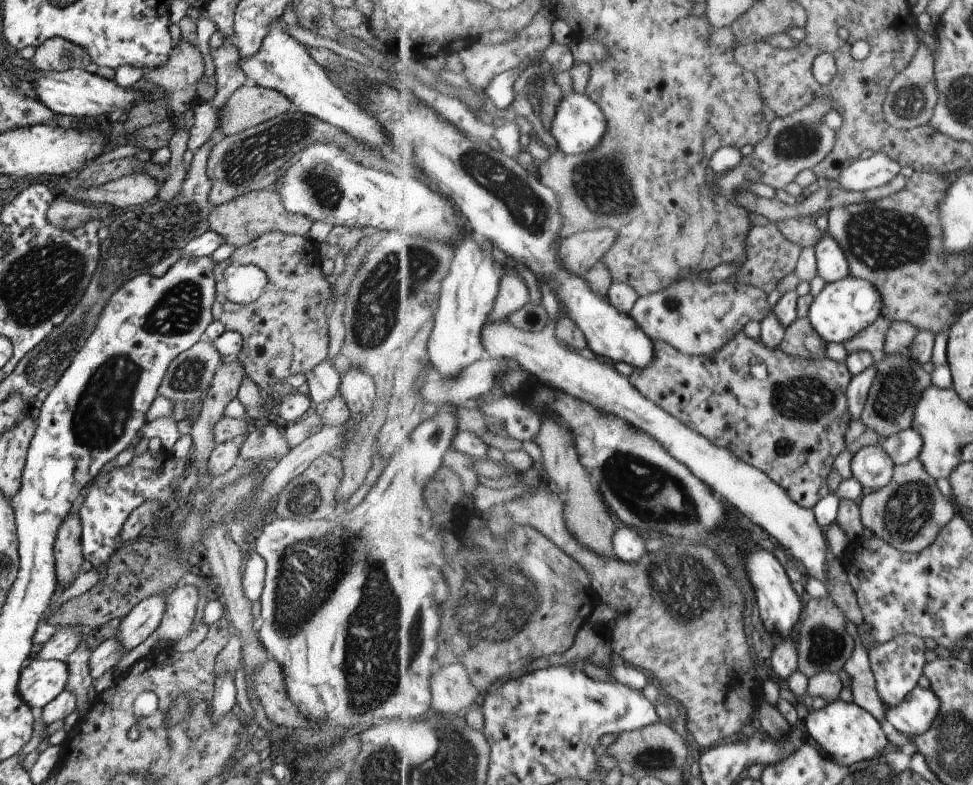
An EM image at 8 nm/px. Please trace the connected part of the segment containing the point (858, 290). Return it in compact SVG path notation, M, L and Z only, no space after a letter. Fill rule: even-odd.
M850 275L848 278L827 283L826 288L815 298L810 318L816 331L827 342L846 344L883 316L885 298L881 290L869 280Z

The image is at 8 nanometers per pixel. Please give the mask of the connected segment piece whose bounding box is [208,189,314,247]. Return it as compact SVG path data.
M262 189L250 191L236 198L230 198L228 202L211 206L208 215L209 230L217 232L225 238L225 242L239 247L252 240L257 239L261 234L280 231L287 235L305 236L308 234L314 220L306 217L305 214L289 213L283 205L281 196L276 190Z

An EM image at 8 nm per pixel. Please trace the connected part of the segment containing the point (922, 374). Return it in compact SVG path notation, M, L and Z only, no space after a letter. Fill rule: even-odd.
M910 350L902 353L887 354L884 360L876 366L879 373L869 396L862 420L877 433L882 439L893 434L912 429L915 420L915 410L923 397L924 391L933 384L932 373L924 370Z

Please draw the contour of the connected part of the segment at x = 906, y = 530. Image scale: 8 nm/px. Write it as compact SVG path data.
M920 459L909 462L907 465L896 465L895 477L890 484L877 491L868 491L860 503L866 528L875 536L891 542L905 553L919 553L934 545L939 540L940 533L957 515L954 501L950 502L950 497L944 500L944 494L938 488L938 480L936 479L936 484L934 484L934 477Z

